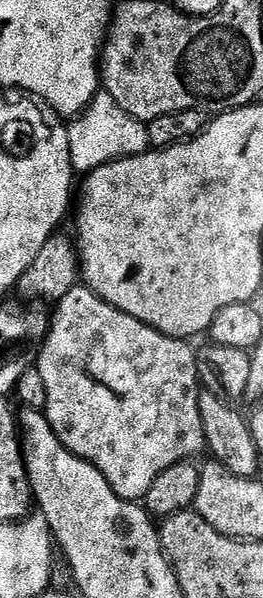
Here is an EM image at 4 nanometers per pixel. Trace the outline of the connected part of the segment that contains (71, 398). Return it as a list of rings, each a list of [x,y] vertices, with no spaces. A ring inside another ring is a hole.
[[[86,284],[65,292],[57,305],[35,365],[44,378],[46,423],[72,453],[91,462],[104,474],[117,496],[138,503],[146,499],[149,488],[153,488],[153,480],[157,480],[161,472],[178,462],[191,460],[194,454],[204,453],[196,351],[190,350],[184,339],[170,338],[121,312]],[[103,393],[111,393],[107,402],[99,402],[99,394]]]

